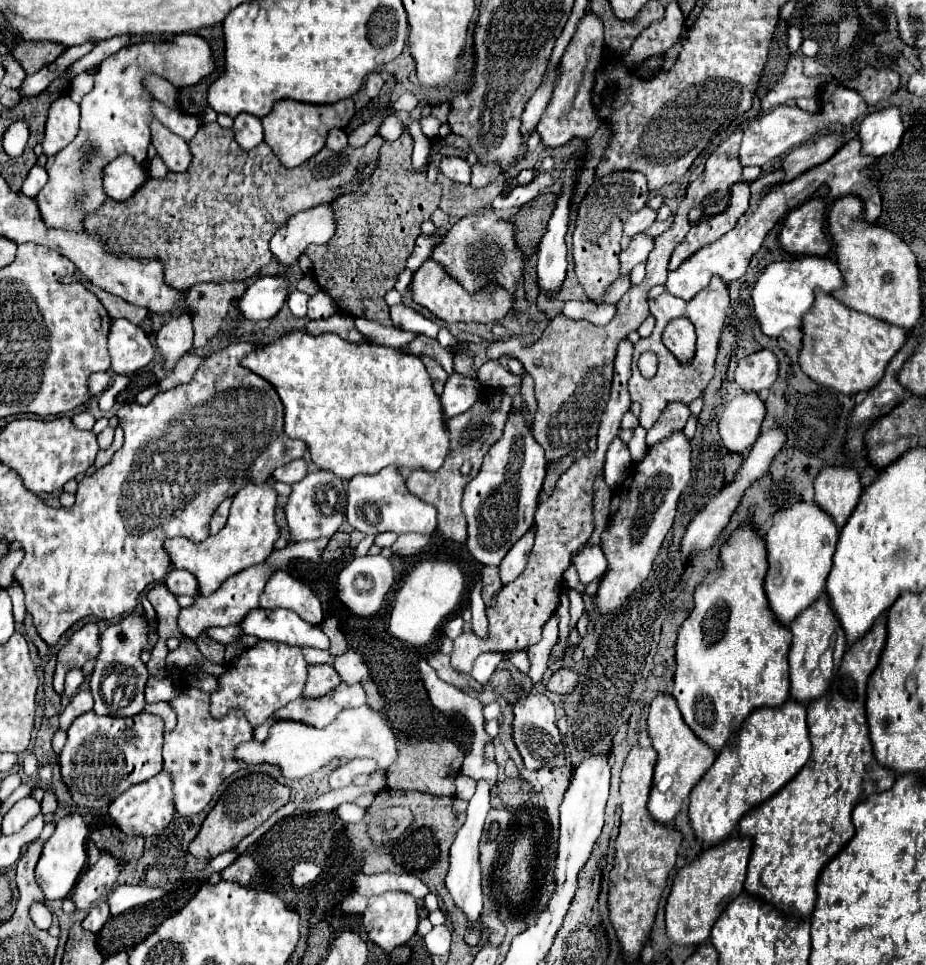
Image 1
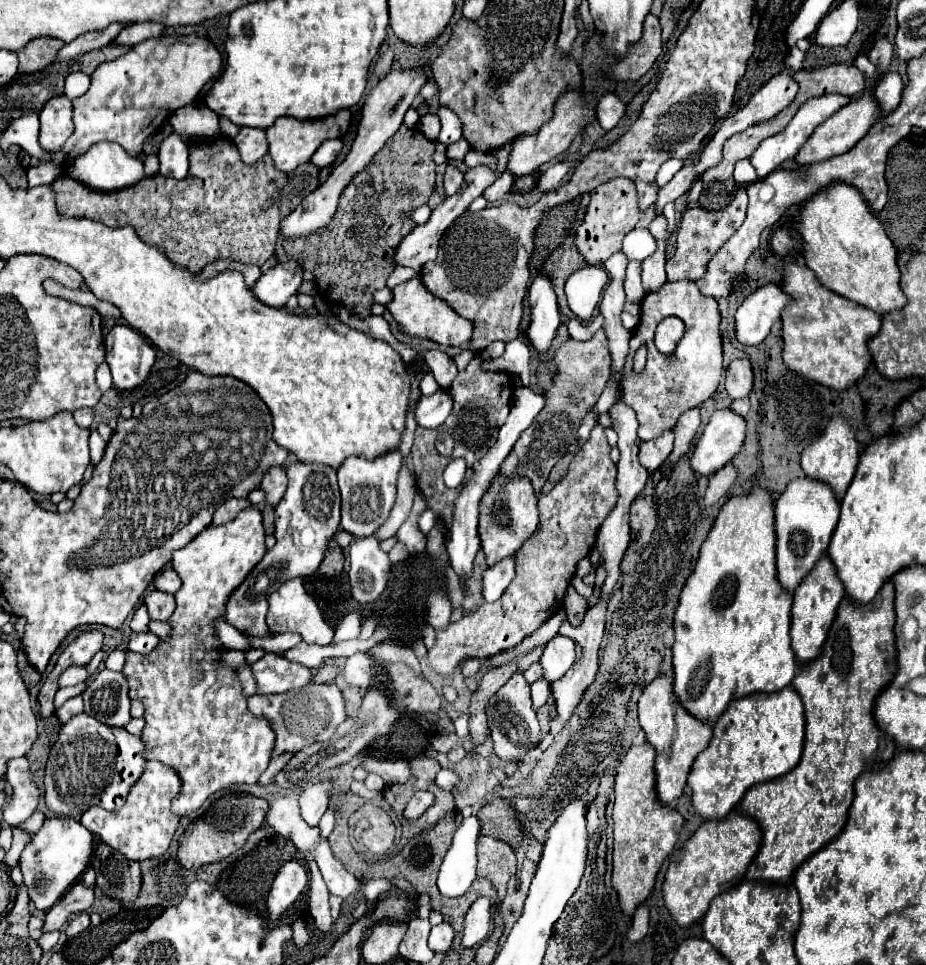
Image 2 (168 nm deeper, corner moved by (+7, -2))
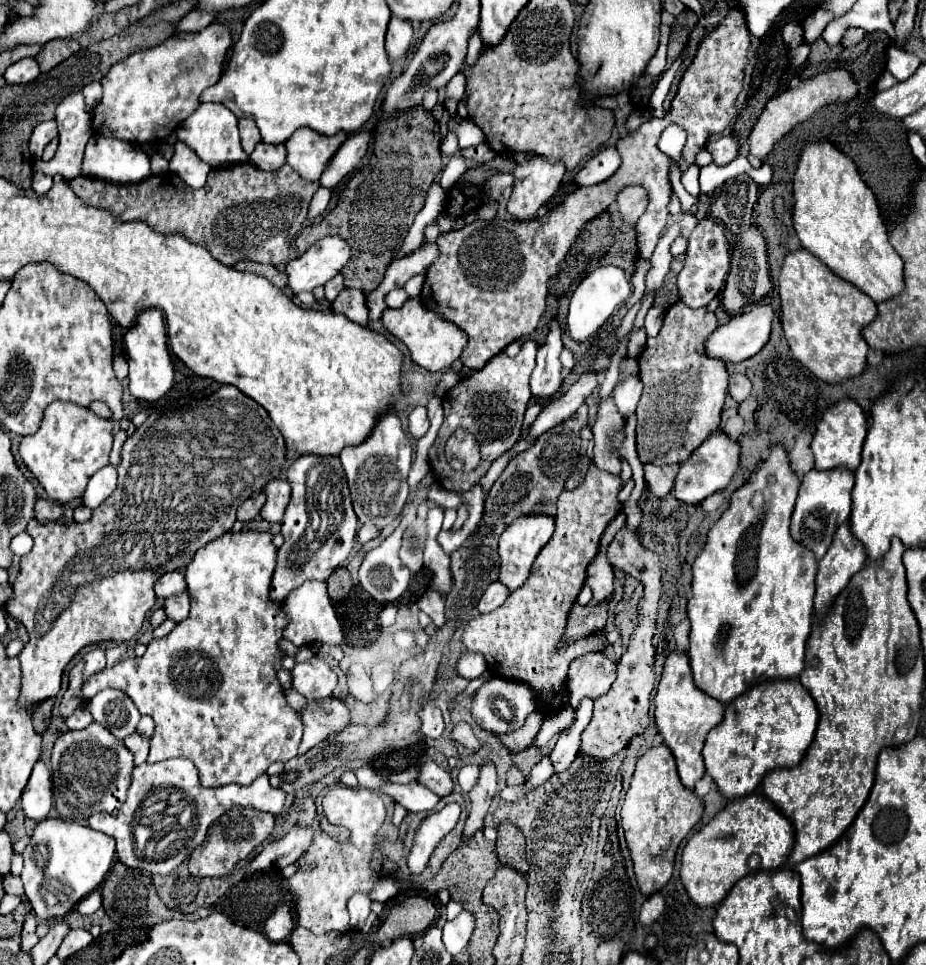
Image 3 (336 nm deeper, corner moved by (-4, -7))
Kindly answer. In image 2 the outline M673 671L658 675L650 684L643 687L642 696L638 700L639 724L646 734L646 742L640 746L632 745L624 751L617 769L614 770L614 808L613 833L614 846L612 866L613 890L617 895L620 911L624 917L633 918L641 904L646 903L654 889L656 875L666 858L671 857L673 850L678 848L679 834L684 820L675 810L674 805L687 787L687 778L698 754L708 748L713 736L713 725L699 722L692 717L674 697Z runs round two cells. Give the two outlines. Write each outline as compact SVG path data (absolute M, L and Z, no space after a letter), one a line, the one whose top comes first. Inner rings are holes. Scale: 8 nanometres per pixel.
M673 671L658 675L643 687L638 700L639 724L646 734L646 741L654 747L655 790L660 805L674 806L687 787L687 778L698 754L708 748L713 736L713 725L699 722L692 717L674 697Z
M648 741L640 746L632 745L627 751L624 751L617 769L614 770L614 808L613 808L613 833L614 846L612 866L612 883L613 890L617 895L620 911L624 917L633 918L636 910L641 904L646 903L648 897L654 889L656 875L660 866L666 858L671 857L673 850L678 848L679 834L682 829L684 820L683 816L675 810L674 806L668 807L660 805L655 790L655 755L654 747Z

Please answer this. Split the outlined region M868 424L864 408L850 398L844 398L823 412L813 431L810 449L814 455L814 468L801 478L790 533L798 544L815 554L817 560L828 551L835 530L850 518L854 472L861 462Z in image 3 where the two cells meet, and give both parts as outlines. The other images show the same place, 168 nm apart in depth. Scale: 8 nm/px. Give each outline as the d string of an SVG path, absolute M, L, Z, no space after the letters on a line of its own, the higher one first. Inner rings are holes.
M850 398L839 400L820 417L813 431L810 449L814 455L814 468L819 470L846 468L855 472L861 462L861 452L869 424L864 408Z
M813 468L801 478L790 533L798 544L815 554L817 560L821 560L828 551L835 530L850 518L853 486L854 472L846 468Z

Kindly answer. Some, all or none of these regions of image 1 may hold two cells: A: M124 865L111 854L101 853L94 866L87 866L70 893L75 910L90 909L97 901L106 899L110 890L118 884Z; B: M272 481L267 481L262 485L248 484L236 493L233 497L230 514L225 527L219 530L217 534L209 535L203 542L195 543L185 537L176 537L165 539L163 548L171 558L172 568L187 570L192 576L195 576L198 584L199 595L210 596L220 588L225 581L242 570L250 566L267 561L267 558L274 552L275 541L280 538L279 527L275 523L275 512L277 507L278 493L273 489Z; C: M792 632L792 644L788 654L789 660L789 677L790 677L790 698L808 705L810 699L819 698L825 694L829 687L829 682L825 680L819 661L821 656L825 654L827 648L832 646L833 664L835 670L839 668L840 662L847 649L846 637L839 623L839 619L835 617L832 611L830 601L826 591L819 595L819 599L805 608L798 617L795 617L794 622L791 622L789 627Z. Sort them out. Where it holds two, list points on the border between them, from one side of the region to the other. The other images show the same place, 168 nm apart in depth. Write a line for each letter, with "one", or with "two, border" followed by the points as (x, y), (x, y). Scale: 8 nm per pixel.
A: one
B: one
C: one

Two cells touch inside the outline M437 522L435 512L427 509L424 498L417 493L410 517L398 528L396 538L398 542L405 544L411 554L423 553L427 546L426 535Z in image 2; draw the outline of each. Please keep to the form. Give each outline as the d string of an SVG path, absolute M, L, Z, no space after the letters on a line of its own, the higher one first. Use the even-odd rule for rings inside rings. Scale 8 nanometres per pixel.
M417 493L414 500L414 506L412 506L412 512L410 517L403 522L402 526L396 531L396 538L398 542L405 544L409 552L413 555L423 553L427 546L427 537L421 532L418 527L417 521L419 521L419 515L427 509L424 498Z
M429 509L424 510L424 512L419 515L419 521L417 521L418 527L420 527L421 532L425 535L429 534L430 530L434 528L437 522L438 519L435 512Z

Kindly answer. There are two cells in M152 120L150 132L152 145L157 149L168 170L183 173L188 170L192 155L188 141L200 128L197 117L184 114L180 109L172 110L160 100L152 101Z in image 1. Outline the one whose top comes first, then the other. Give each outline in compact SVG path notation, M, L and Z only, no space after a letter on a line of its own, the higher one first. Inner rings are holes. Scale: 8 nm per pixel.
M160 100L152 101L152 113L154 119L161 122L172 134L180 136L185 141L191 141L200 128L197 117L184 114L180 109L172 110L163 105Z
M157 119L152 120L150 132L152 145L157 149L157 155L161 156L168 170L178 173L187 171L192 162L188 141L172 134L171 130Z

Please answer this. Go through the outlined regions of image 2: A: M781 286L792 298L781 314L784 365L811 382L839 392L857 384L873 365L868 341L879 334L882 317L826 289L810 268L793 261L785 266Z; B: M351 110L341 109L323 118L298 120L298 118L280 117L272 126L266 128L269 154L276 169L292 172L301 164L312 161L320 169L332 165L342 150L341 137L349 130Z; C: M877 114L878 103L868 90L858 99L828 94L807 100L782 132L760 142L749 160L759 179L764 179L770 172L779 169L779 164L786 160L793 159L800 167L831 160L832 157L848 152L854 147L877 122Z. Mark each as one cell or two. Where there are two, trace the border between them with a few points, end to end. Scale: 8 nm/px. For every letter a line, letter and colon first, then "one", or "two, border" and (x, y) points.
A: one
B: two, border (340, 139), (328, 138), (314, 152), (310, 158), (311, 160)
C: two, border (851, 99), (846, 105), (832, 113), (809, 136), (797, 150), (794, 158)

